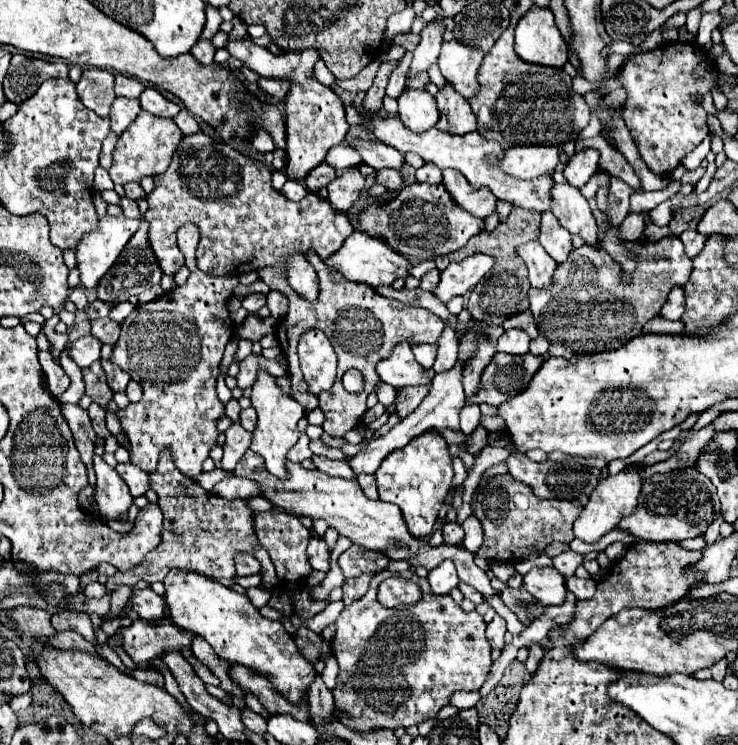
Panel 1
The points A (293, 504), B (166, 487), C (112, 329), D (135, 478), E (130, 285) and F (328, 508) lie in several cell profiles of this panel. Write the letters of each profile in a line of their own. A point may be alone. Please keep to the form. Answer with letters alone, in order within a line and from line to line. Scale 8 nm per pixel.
A F
B
C
D
E

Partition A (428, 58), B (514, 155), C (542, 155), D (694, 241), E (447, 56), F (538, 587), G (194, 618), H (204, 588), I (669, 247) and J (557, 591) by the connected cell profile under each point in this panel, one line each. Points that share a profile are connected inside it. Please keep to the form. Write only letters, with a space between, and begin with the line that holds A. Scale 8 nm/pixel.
A
B C
D
E
F J
G H
I

